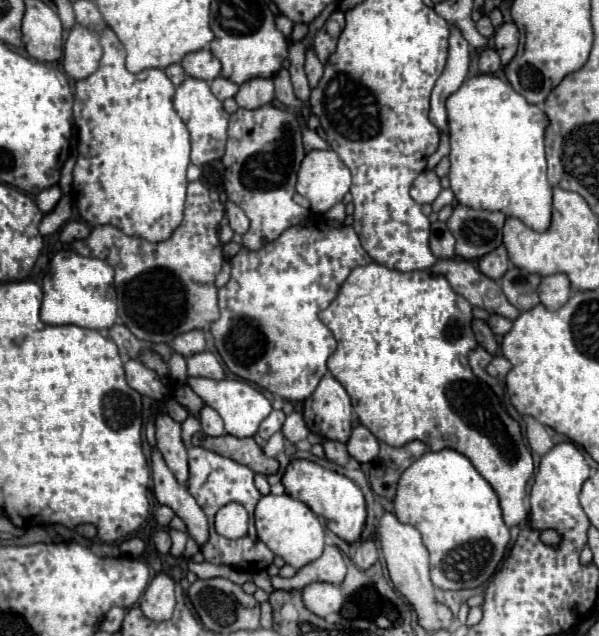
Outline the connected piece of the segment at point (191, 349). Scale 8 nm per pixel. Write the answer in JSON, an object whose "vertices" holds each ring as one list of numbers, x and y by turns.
{"vertices":[[190,330,190,332,184,332,184,334,176,336,176,340,172,340,170,346,172,346,174,352,188,358,188,356,194,356,198,352,204,352,206,350,206,340,204,340,202,330]]}

